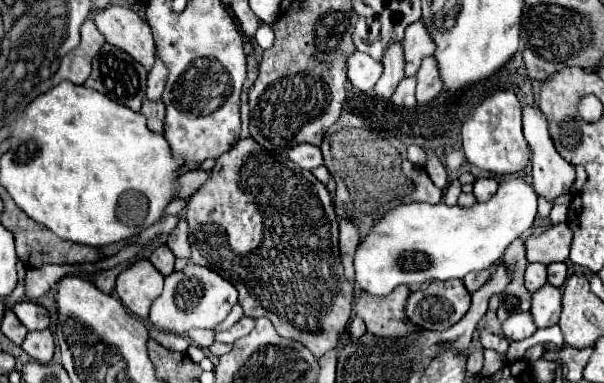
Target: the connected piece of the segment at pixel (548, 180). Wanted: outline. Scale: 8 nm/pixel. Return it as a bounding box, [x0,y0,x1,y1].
[522,105,576,203]

